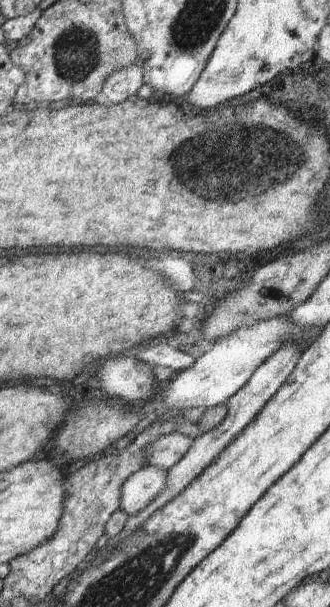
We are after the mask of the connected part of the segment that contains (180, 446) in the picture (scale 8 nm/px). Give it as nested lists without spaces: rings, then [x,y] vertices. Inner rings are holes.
[[[179,432],[163,435],[157,441],[147,445],[149,451],[145,449],[145,459],[147,459],[147,453],[149,453],[148,465],[153,465],[157,469],[168,470],[183,459],[183,455],[191,449],[193,440]]]

